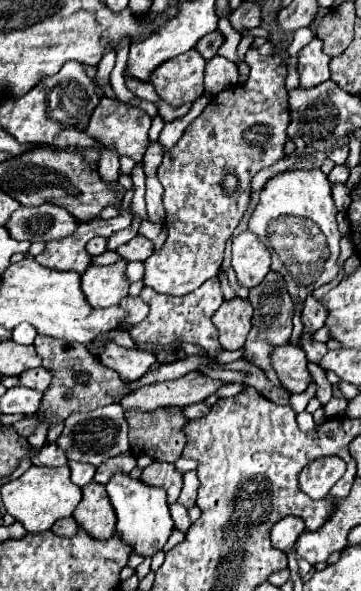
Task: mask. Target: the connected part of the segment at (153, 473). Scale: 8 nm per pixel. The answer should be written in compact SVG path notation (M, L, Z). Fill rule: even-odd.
M152 462L142 472L142 482L150 486L160 486L168 494L168 502L176 502L182 486L182 472L174 468L174 464L168 462Z

